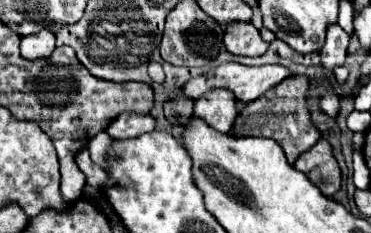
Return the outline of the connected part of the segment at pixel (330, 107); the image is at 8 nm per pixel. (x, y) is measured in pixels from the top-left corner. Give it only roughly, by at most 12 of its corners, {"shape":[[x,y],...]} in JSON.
{"shape":[[326,92],[320,100],[328,116],[336,114],[338,96]]}

